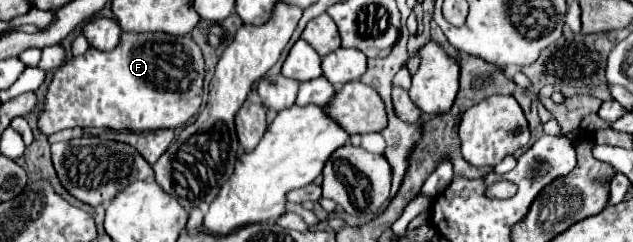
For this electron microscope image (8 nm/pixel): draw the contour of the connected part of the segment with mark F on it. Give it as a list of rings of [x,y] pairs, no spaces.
[[[124,32],[120,44],[112,52],[90,48],[84,56],[76,56],[60,66],[48,86],[44,112],[38,120],[38,128],[44,134],[52,134],[64,128],[126,128],[126,130],[158,130],[184,126],[200,108],[204,84],[204,58],[196,42],[188,36],[170,36],[162,32],[132,34]]]

